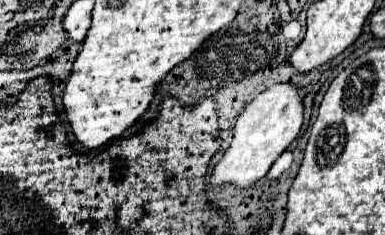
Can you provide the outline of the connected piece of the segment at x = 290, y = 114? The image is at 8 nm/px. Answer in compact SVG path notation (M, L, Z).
M275 84L261 92L253 102L245 106L235 124L235 136L223 158L215 164L209 184L213 188L231 186L235 190L247 190L263 180L273 162L287 150L297 138L303 124L303 98L293 84Z

